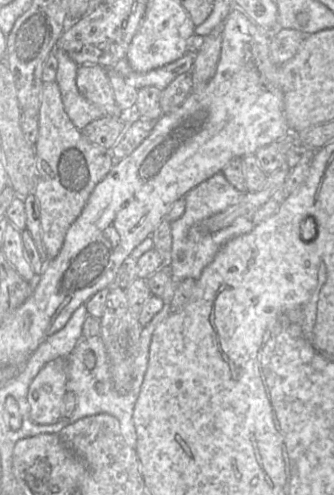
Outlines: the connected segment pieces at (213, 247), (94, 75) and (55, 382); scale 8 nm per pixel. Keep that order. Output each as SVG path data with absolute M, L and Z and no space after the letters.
M217 173L185 194L183 215L170 222L172 247L169 260L165 262L165 268L171 273L174 280L188 278L196 281L204 268L211 263L227 242L249 233L255 227L249 218L239 218L231 226L218 231L204 230L201 225L203 220L237 204L245 192L247 191L240 191L234 187L222 173Z
M81 64L76 72L79 93L106 116L127 120L138 118L132 112L123 111L117 104L110 80L110 70L99 65Z
M67 358L47 362L32 380L28 403L29 416L38 424L50 425L63 417L63 400L67 390Z

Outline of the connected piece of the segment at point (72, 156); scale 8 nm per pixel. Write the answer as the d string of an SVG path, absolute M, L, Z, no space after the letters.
M55 81L44 83L40 96L38 137L33 144L38 181L31 194L38 206L41 240L50 258L55 257L69 227L78 218L97 184L112 170L117 159L108 149L91 143L65 112Z

